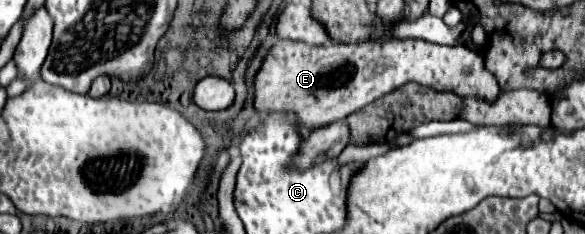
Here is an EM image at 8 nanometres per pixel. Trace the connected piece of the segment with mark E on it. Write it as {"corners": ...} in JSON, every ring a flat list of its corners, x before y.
{"corners":[[276,39,254,75,254,107,258,113,292,111,296,123,300,123,300,127,304,125,304,131,314,131,338,119,346,119,350,113,408,81,436,91,494,99,500,95,500,87,496,77,486,70,482,55,463,44,440,46,424,39,390,39,386,43,364,41,356,45,336,43,316,47,300,41]]}

